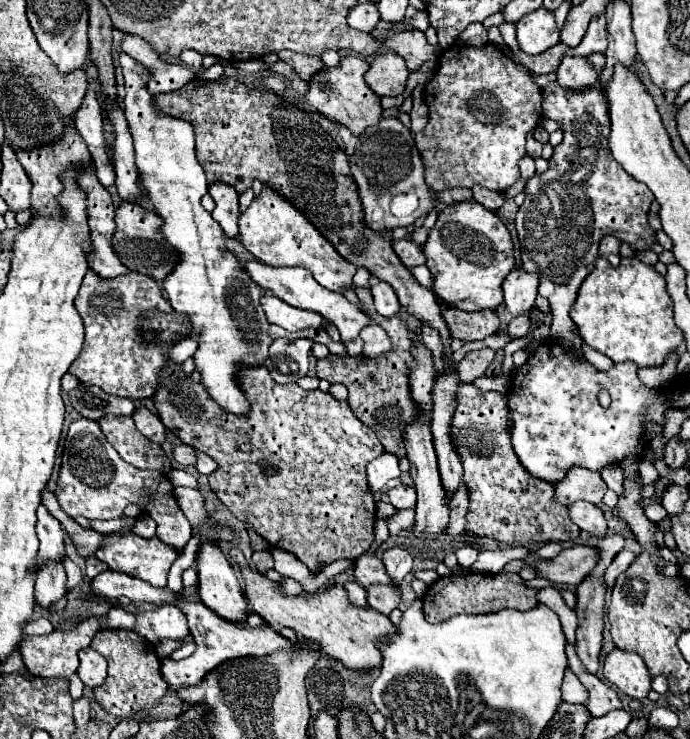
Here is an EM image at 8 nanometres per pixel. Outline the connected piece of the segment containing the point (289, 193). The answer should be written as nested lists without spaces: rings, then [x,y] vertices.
[[[219,77],[215,81],[193,79],[179,91],[155,95],[153,103],[165,115],[193,125],[197,159],[205,169],[209,185],[221,181],[235,187],[241,195],[251,189],[253,181],[261,181],[283,195],[293,207],[307,215],[315,229],[345,261],[355,267],[365,267],[373,277],[389,283],[407,313],[435,327],[447,347],[443,359],[451,359],[451,335],[441,317],[437,297],[431,289],[419,285],[411,271],[403,267],[391,247],[391,231],[377,233],[365,225],[363,205],[349,169],[349,157],[317,121],[301,109],[283,107],[277,97],[267,99],[267,89],[247,87],[231,77]]]

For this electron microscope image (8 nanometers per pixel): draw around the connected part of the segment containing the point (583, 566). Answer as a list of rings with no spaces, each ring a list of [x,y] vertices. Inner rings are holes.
[[[571,547],[563,549],[553,559],[541,559],[535,565],[537,577],[549,579],[551,583],[559,585],[577,585],[585,579],[585,575],[595,567],[599,555],[593,547]]]

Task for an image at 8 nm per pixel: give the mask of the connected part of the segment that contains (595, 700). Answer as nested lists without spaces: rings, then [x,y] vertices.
[[[568,642],[566,645],[566,654],[571,671],[579,677],[579,681],[581,681],[581,683],[585,685],[585,689],[589,691],[587,709],[589,709],[589,713],[591,713],[593,717],[603,717],[603,715],[607,715],[609,711],[623,709],[621,699],[619,699],[619,695],[615,693],[615,689],[611,689],[609,685],[601,683],[595,675],[591,675],[589,671],[585,671],[585,667],[583,667],[583,663],[581,663],[579,657],[577,657],[574,647]]]

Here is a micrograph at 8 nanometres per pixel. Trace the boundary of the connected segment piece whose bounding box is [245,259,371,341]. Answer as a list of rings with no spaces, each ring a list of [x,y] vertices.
[[[257,259],[247,261],[247,263],[245,263],[245,269],[247,269],[247,273],[251,275],[251,279],[253,279],[261,289],[271,291],[275,297],[279,297],[281,301],[289,303],[291,307],[307,309],[307,311],[313,311],[313,313],[323,315],[329,323],[333,323],[333,325],[339,329],[343,341],[355,339],[355,337],[359,335],[359,331],[361,331],[363,327],[367,327],[369,321],[371,321],[369,315],[359,309],[359,305],[349,303],[341,293],[333,293],[333,291],[327,291],[325,287],[321,287],[321,285],[313,279],[313,275],[311,275],[309,271],[305,271],[305,269],[297,269],[297,267],[295,267],[295,269],[289,269],[289,267],[283,267],[283,269],[279,269],[279,267],[269,267],[269,265],[259,263]]]

